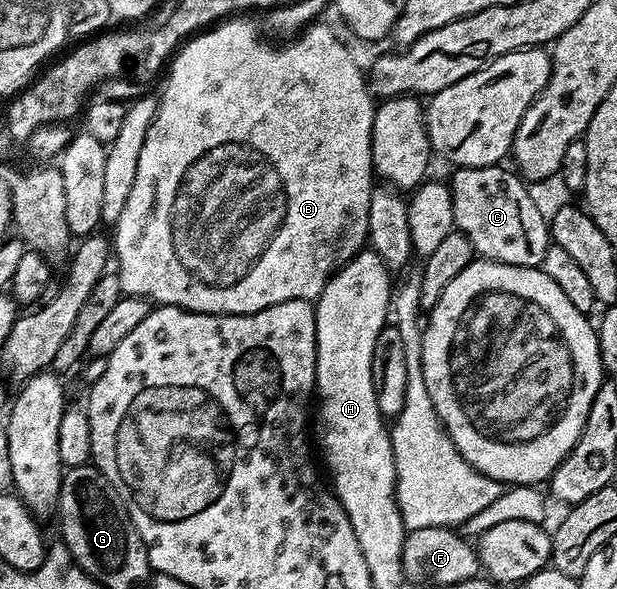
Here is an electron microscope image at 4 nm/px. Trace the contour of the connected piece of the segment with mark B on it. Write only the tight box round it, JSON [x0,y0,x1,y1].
[113,18,377,316]

